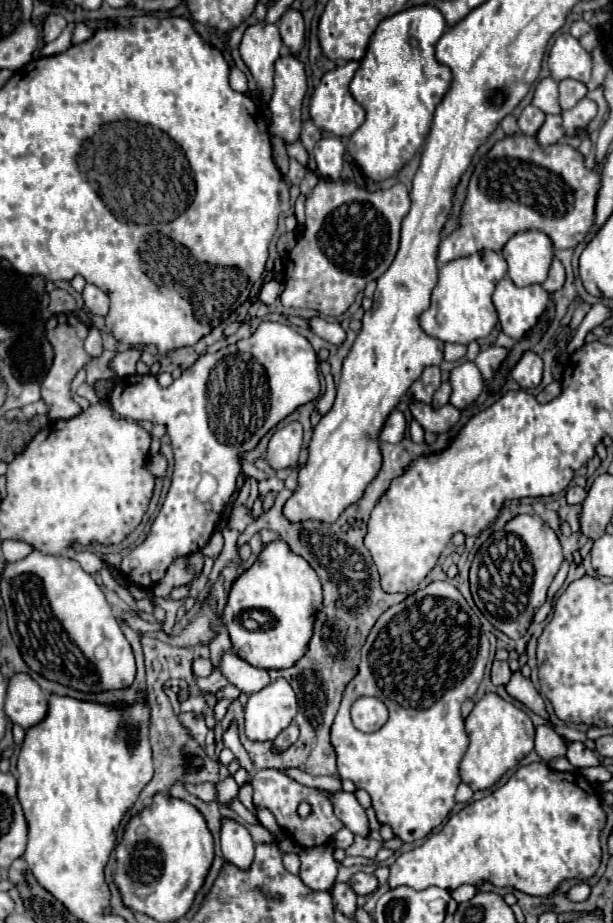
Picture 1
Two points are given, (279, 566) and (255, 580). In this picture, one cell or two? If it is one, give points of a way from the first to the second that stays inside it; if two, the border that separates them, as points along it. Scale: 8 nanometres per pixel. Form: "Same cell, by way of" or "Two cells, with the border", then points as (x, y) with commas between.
Same cell, by way of (267, 574)

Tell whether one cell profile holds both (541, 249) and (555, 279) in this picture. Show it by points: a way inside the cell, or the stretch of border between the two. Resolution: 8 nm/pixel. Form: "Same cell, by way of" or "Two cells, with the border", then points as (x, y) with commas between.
Two cells, with the border (542, 285), (544, 283), (544, 280), (547, 278), (549, 267), (551, 266), (551, 261), (553, 260), (554, 256)

